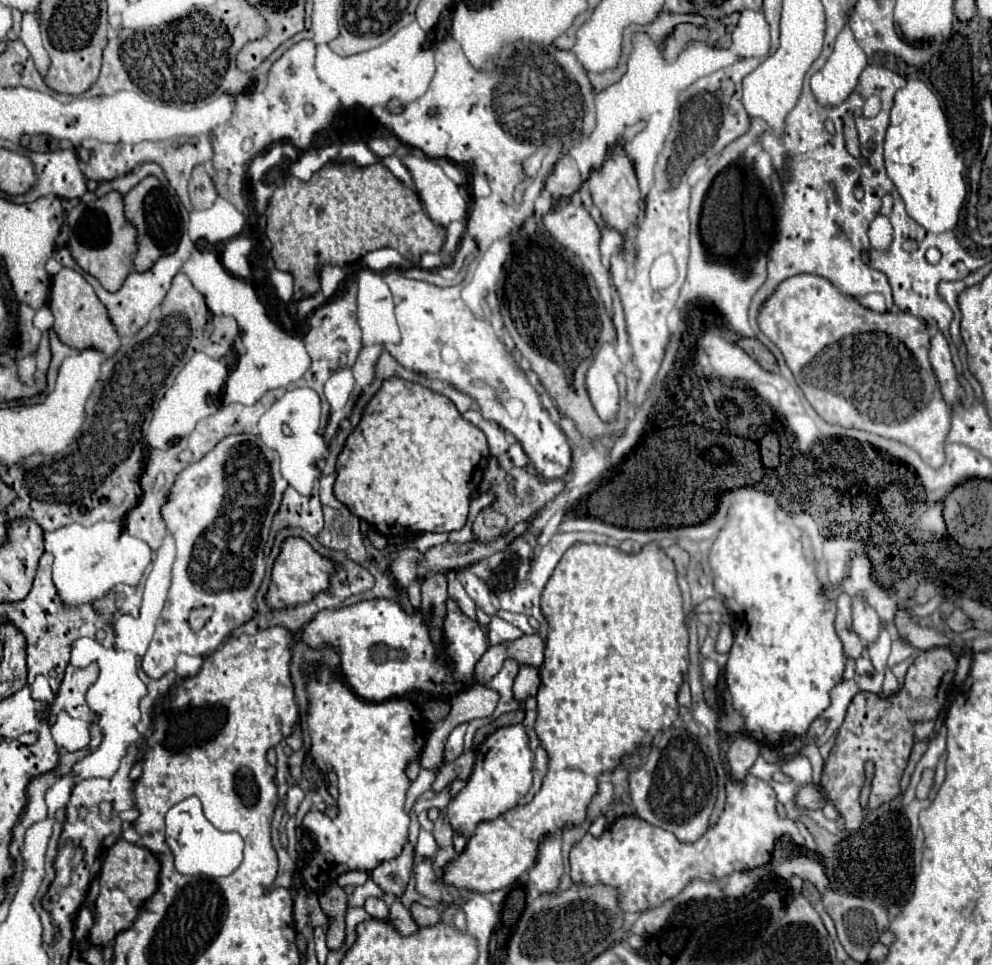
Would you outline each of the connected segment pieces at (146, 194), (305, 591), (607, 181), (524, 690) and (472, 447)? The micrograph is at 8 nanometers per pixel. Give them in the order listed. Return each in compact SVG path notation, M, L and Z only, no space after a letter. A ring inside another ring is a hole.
M153 176L141 180L129 194L123 198L125 204L125 218L135 226L137 230L137 254L135 254L135 270L147 272L161 256L173 254L177 250L177 244L183 234L183 226L175 222L175 214L171 212L167 194L161 186L161 182Z
M287 538L273 566L271 586L267 594L269 608L281 610L281 608L291 608L291 606L309 602L315 594L319 594L321 590L325 590L325 586L329 586L331 572L333 572L333 562L321 558L303 538Z
M617 146L607 156L603 166L591 174L587 184L589 184L591 196L593 196L593 204L601 210L601 218L609 224L609 228L617 230L621 236L627 236L627 232L635 226L637 216L641 212L641 194L639 194L635 170L633 170L625 150L621 146Z
M523 666L515 678L515 686L513 686L513 698L517 702L525 702L529 696L535 696L537 690L541 686L541 678L539 678L539 670L533 666Z
M391 378L391 380L385 380L381 390L373 396L369 406L365 408L365 414L363 414L359 426L347 438L347 444L337 458L335 498L339 502L343 502L357 518L369 522L369 526L379 534L393 534L393 528L403 528L403 532L405 530L411 530L411 532L453 532L453 530L461 530L467 522L471 492L481 484L487 462L489 462L489 448L485 442L485 434L481 434L481 430L477 430L477 426L473 426L471 422L465 422L465 418L457 412L453 402L449 402L449 398L445 398L443 394L437 394L425 386L419 386L419 384L401 380L401 378Z

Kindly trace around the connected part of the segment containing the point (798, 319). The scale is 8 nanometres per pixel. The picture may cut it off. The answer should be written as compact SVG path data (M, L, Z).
M799 274L781 282L769 302L763 304L759 326L783 352L805 398L823 420L899 440L913 448L931 468L943 466L943 446L951 428L951 410L937 390L937 378L927 358L931 334L921 318L905 312L879 314L867 310L855 298L843 296L829 280L813 274Z

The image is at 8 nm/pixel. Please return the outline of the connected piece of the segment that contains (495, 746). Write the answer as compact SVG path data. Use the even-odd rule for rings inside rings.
M521 724L495 730L485 742L475 750L477 762L473 768L467 786L457 794L457 798L447 806L447 820L453 832L459 832L465 838L471 838L475 826L487 820L495 820L507 810L515 808L519 798L531 788L531 764L533 752L529 750L529 740Z

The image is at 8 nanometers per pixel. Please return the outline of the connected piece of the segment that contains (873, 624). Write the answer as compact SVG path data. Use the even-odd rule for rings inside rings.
M853 598L853 632L861 638L861 642L865 646L877 642L879 630L881 630L881 620L877 612L861 598Z

